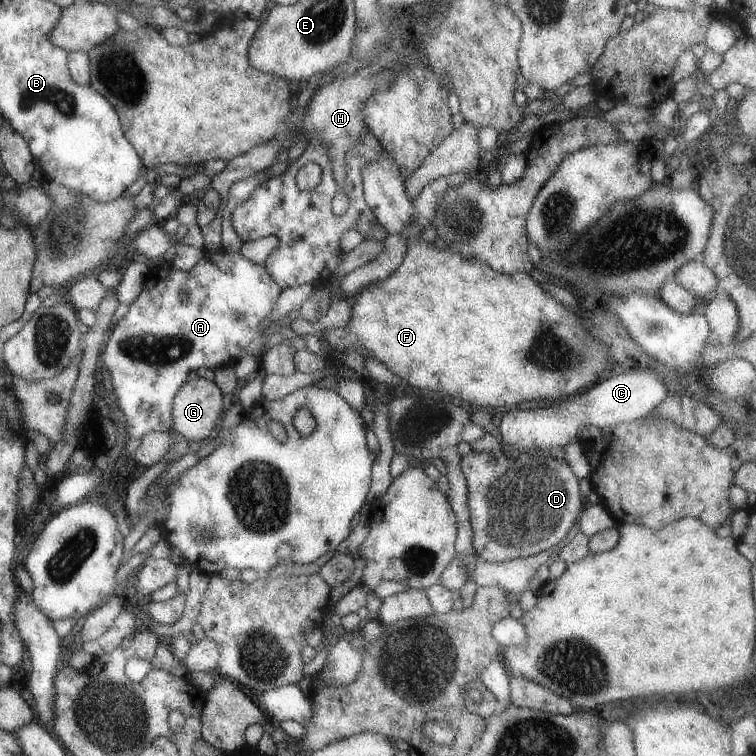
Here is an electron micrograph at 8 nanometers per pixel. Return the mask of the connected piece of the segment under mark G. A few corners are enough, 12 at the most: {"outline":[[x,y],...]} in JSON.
{"outline":[[202,377],[172,400],[171,429],[189,442],[210,438],[221,391]]}

